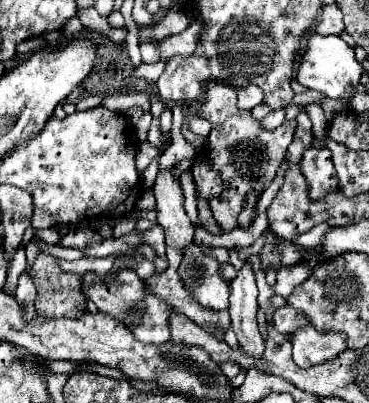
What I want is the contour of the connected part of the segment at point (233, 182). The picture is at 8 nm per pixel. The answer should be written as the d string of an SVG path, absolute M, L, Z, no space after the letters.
M223 81L207 83L205 101L201 103L197 113L211 123L211 133L207 135L203 159L209 167L223 175L223 181L227 181L227 191L223 191L223 199L213 199L211 211L215 221L219 221L219 227L223 231L231 231L239 227L237 217L239 207L243 207L243 195L247 195L247 191L259 191L261 195L275 179L281 163L285 161L285 153L293 139L297 121L285 121L273 131L265 129L257 119L251 117L251 111L243 111L237 107L237 89L225 85Z

